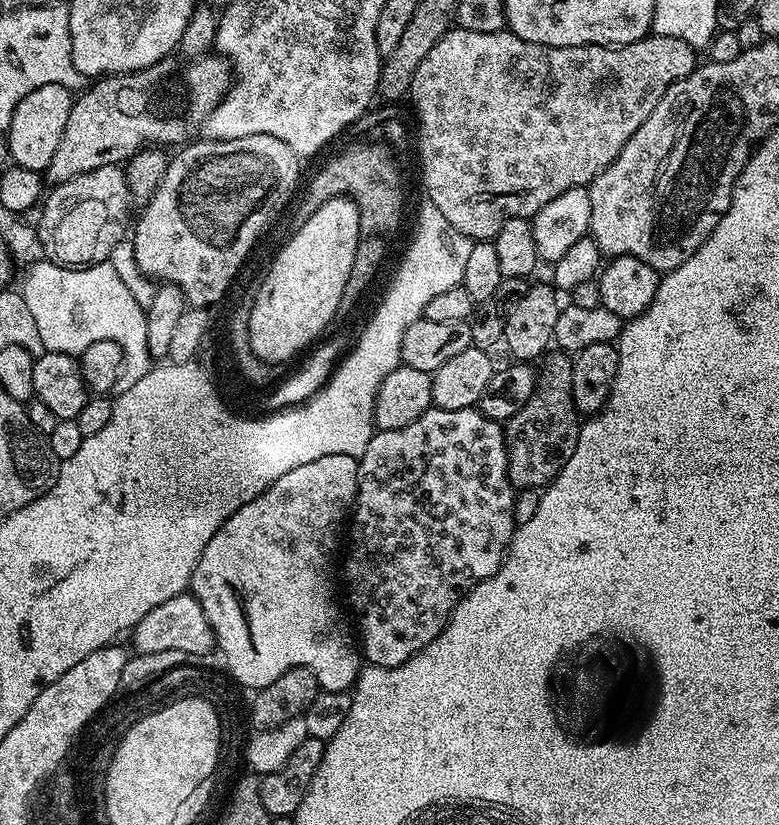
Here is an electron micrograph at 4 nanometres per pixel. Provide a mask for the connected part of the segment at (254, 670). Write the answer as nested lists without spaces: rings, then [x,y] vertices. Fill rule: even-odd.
[[[326,454],[326,458],[297,466],[282,474],[258,498],[242,505],[206,542],[206,550],[194,566],[190,592],[206,610],[216,635],[216,648],[228,663],[227,675],[242,687],[265,688],[292,668],[310,669],[325,692],[348,692],[355,685],[362,656],[353,633],[348,633],[328,571],[340,548],[340,531],[345,531],[356,502],[359,469],[359,459],[350,454]]]

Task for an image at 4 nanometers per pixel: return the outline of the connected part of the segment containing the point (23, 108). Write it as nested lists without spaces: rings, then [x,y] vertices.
[[[51,84],[30,90],[30,94],[18,102],[6,130],[8,155],[15,167],[38,173],[47,170],[50,158],[54,158],[54,153],[58,151],[58,142],[62,142],[62,130],[66,130],[66,118],[70,118],[73,99],[73,93],[69,89]]]

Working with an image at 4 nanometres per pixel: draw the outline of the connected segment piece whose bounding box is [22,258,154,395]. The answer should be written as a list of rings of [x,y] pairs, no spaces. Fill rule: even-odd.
[[[46,258],[34,263],[22,286],[22,293],[38,329],[38,335],[47,351],[78,356],[91,343],[116,341],[124,352],[123,369],[113,393],[126,393],[139,379],[144,378],[154,366],[154,359],[148,350],[148,326],[146,310],[136,302],[130,289],[122,281],[109,259],[78,268],[68,268]]]

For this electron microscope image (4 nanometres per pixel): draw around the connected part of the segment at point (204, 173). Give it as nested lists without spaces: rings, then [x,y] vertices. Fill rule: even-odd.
[[[250,134],[246,138],[230,138],[229,140],[209,140],[201,139],[201,144],[197,142],[189,143],[181,147],[177,156],[173,155],[168,161],[168,169],[162,178],[162,182],[152,199],[147,201],[144,213],[140,216],[140,221],[135,221],[130,232],[130,239],[134,248],[134,258],[136,265],[141,271],[153,281],[167,282],[180,288],[187,303],[198,308],[208,308],[216,304],[228,292],[228,287],[241,275],[240,267],[244,264],[244,259],[252,252],[252,247],[256,244],[256,239],[264,232],[264,227],[283,210],[288,204],[288,199],[292,196],[292,191],[296,188],[296,179],[300,176],[301,157],[296,155],[286,142],[274,138],[270,134]],[[196,160],[204,160],[196,168]]]

